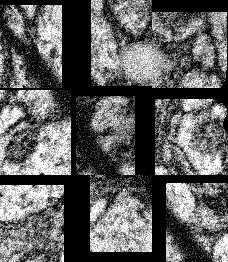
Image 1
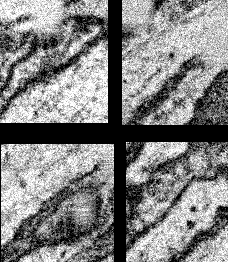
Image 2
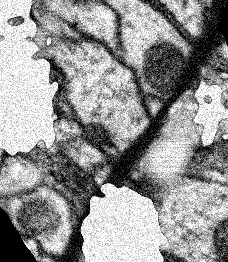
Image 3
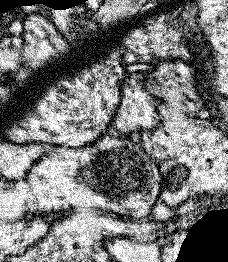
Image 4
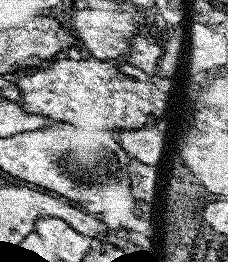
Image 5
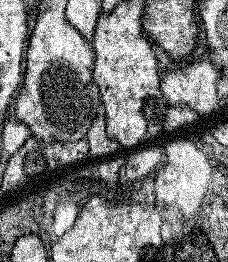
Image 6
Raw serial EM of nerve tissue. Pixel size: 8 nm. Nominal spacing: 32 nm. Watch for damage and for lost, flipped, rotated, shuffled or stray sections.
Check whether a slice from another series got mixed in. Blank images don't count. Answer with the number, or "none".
2

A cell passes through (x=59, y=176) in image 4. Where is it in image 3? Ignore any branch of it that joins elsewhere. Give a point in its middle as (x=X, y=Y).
(x=168, y=67)

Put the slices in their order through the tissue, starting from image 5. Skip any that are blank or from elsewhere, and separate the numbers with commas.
5, 4, 3, 1, 6

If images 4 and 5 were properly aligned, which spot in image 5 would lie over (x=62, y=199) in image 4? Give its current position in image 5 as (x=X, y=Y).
(x=21, y=169)

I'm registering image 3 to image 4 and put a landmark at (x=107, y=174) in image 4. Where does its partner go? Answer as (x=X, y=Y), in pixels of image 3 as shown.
(x=163, y=66)

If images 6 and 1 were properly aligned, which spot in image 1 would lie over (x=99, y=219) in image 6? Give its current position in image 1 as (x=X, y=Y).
(x=129, y=209)

